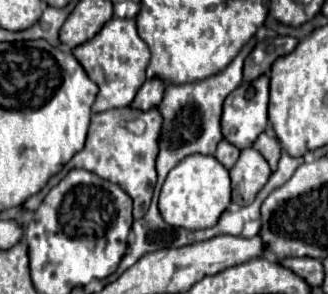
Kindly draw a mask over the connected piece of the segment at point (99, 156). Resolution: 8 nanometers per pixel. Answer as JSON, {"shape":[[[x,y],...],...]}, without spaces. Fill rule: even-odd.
{"shape":[[[131,107],[125,109],[111,109],[105,113],[97,113],[91,119],[91,127],[89,127],[89,135],[85,141],[83,151],[79,151],[75,155],[75,163],[73,159],[63,167],[63,171],[59,175],[55,175],[45,189],[41,189],[39,193],[35,193],[33,197],[27,199],[27,203],[23,203],[27,207],[27,211],[35,211],[43,197],[47,195],[47,191],[57,185],[71,169],[87,169],[115,185],[119,185],[131,199],[133,199],[133,217],[141,219],[143,213],[147,211],[147,205],[151,203],[151,195],[153,195],[153,187],[157,181],[157,173],[155,173],[155,157],[157,157],[157,149],[159,149],[159,129],[161,129],[163,119],[159,117],[157,109],[151,111],[137,111]],[[131,119],[143,119],[147,123],[147,129],[143,135],[133,135],[123,121],[131,121]]]}

